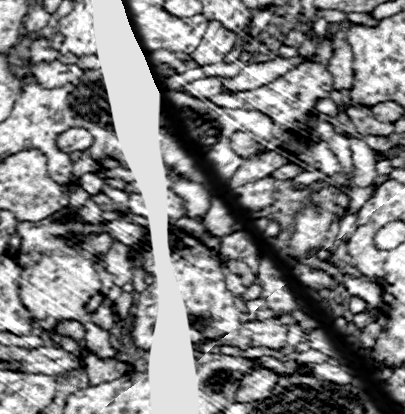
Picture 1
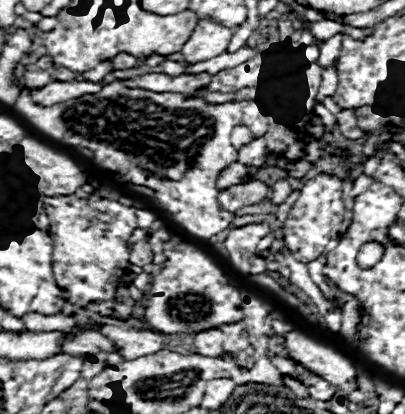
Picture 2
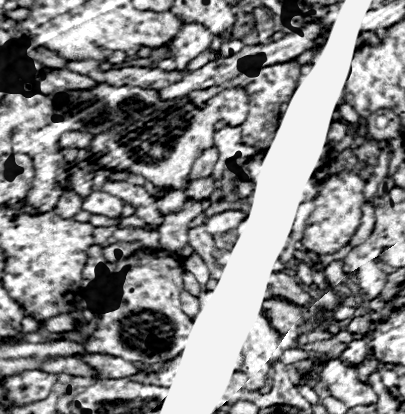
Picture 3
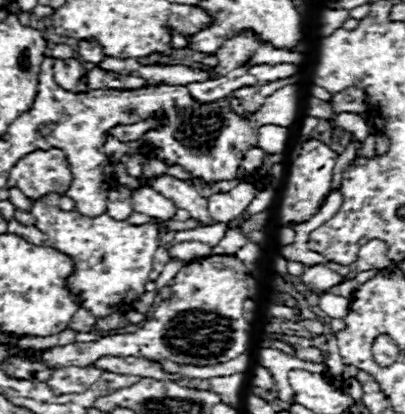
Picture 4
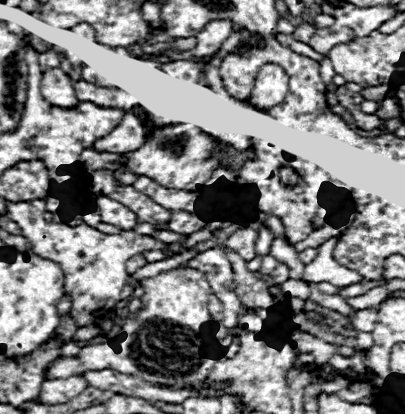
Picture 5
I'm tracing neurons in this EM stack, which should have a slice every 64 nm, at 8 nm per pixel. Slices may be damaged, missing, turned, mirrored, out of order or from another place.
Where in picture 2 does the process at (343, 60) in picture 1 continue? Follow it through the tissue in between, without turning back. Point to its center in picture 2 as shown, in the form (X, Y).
(330, 79)

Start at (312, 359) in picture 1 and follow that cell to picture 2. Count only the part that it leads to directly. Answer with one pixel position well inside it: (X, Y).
(287, 367)

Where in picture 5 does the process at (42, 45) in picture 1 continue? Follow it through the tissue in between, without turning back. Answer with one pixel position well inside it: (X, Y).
(56, 87)

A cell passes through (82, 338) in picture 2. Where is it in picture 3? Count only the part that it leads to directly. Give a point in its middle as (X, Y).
(59, 365)

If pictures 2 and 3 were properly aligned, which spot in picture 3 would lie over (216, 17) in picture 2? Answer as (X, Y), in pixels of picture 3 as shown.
(202, 15)

